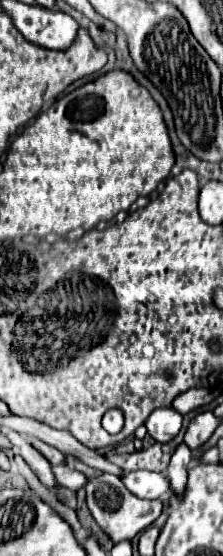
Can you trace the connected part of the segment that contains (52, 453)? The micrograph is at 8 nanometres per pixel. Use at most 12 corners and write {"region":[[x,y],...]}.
{"region":[[30,439],[52,465],[64,465],[66,455],[38,439]]}

